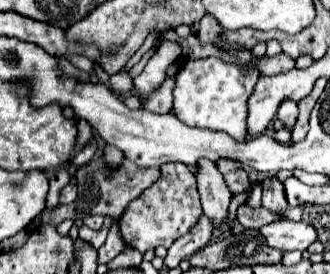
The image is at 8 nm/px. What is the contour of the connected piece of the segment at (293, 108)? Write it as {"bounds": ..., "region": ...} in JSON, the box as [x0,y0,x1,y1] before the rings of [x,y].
{"bounds":[276,100,298,130],"region":[[[292,100],[282,102],[282,106],[278,108],[276,116],[278,116],[280,122],[284,122],[284,126],[286,126],[288,130],[292,130],[292,128],[294,128],[294,122],[296,122],[296,116],[298,116],[298,106],[296,106],[296,102],[292,102]]]}

